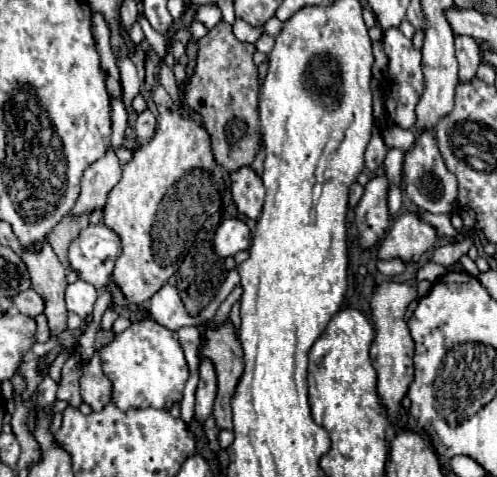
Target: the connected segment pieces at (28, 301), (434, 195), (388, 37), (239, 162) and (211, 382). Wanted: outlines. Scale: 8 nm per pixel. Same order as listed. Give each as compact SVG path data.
M27 289L27 291L19 293L13 303L15 303L17 311L23 313L23 315L27 315L27 317L37 317L37 315L41 315L43 309L45 309L43 299L41 299L33 289Z
M425 131L417 137L413 149L405 153L403 173L405 173L405 193L419 209L427 209L431 213L447 213L447 215L453 211L457 201L457 177L447 171L433 133Z
M391 27L383 33L383 47L389 57L389 69L387 69L387 79L389 79L389 95L385 101L385 111L391 123L403 129L415 127L415 107L419 103L419 97L425 89L425 77L421 73L421 51L413 47L411 39L407 39L397 27Z
M219 21L205 37L199 39L195 73L187 81L185 89L185 105L201 117L203 127L207 133L211 133L213 157L227 171L237 171L243 165L251 165L259 149L259 83L253 53L253 43L239 41L233 35L231 25Z
M203 359L199 375L201 379L195 391L195 419L203 423L211 415L215 393L217 393L217 377L215 377L213 363L209 359Z

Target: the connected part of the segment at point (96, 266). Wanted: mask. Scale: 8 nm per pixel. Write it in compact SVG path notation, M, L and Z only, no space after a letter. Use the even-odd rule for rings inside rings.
M103 223L89 225L69 245L71 269L81 273L81 279L95 289L103 289L111 279L117 255L121 253L119 237Z

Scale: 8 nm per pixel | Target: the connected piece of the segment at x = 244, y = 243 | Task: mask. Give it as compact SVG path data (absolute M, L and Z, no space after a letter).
M225 219L219 223L215 237L213 237L213 249L221 257L233 257L235 253L251 247L251 231L247 223L241 219Z

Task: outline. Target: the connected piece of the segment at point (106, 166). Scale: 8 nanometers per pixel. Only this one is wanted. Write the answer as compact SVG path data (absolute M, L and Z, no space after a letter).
M107 149L105 157L95 161L81 179L81 193L71 209L71 217L93 213L95 209L101 209L105 205L107 193L119 183L121 179L121 167L117 161L117 155L113 149Z

